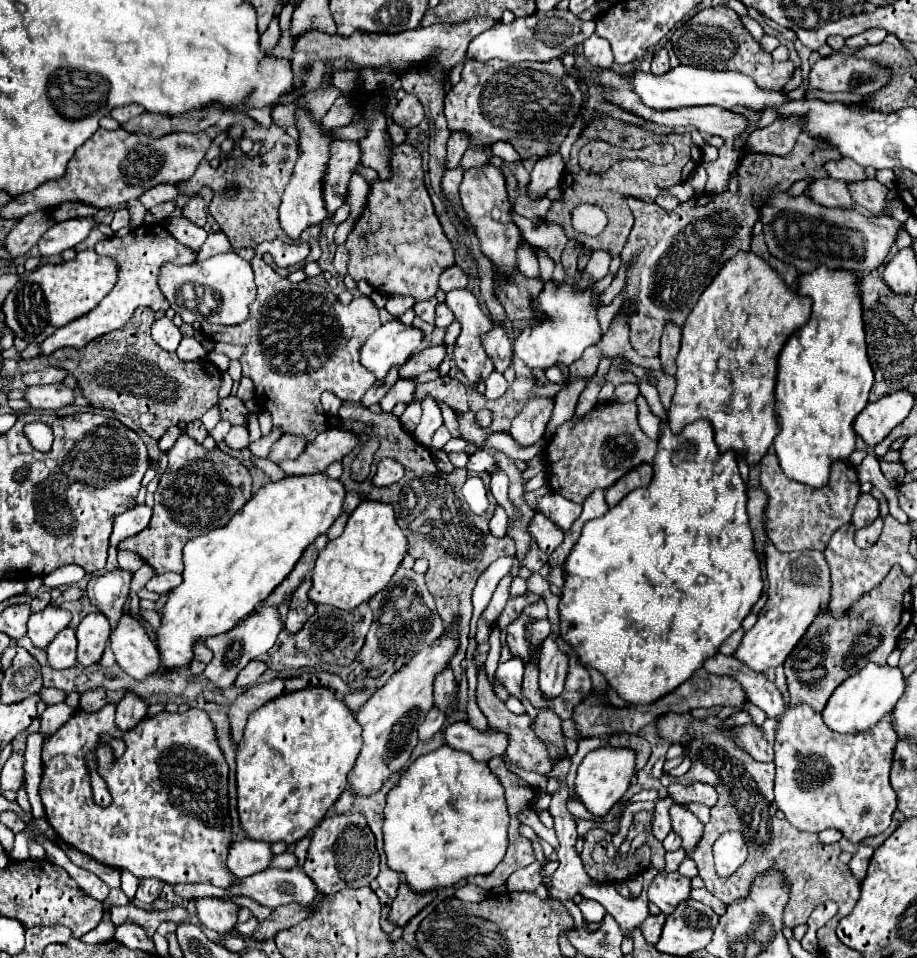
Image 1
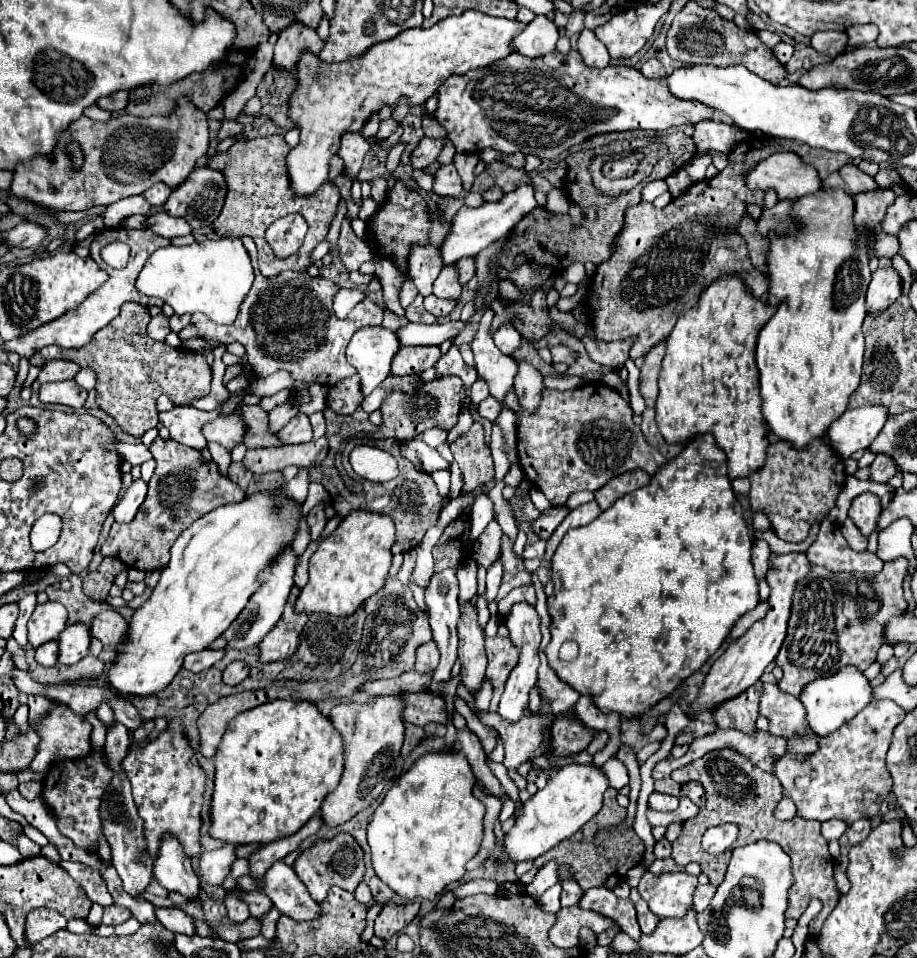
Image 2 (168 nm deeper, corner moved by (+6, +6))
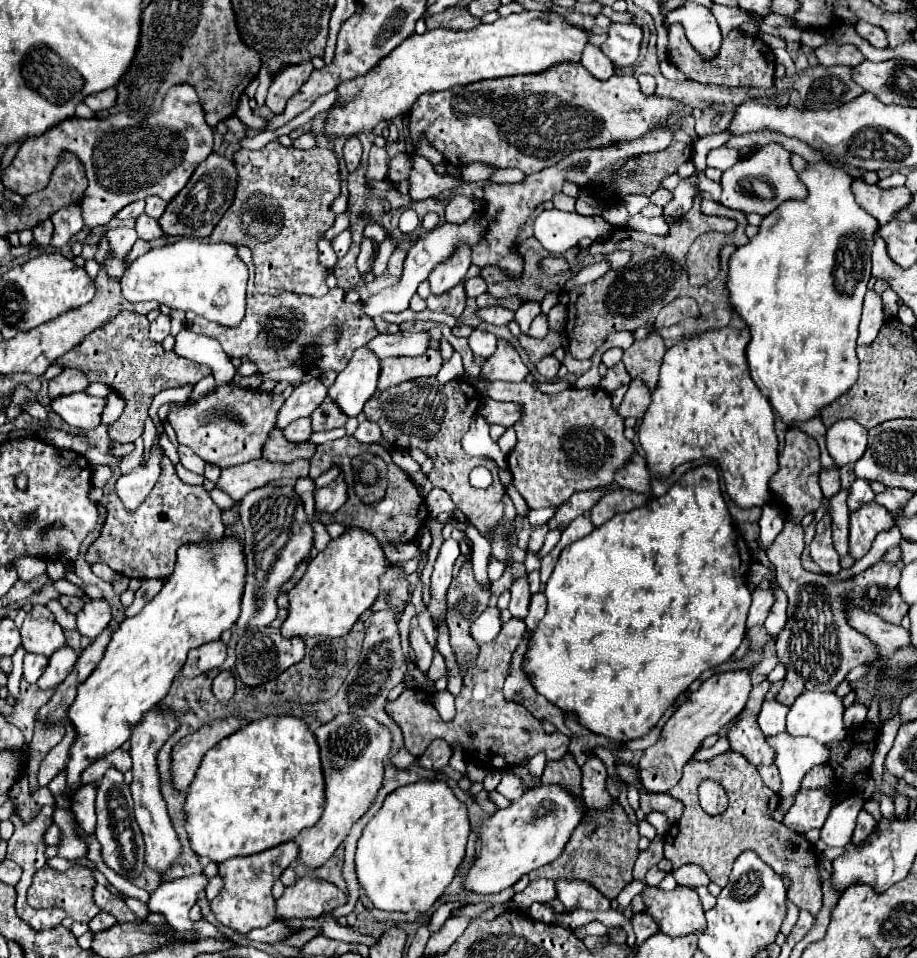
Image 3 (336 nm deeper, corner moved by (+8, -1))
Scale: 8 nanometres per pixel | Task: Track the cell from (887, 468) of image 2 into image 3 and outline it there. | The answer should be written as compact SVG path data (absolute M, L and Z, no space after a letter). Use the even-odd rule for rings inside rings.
M856 479L850 487L850 495L848 495L848 509L854 511L858 509L860 505L868 503L868 501L874 501L874 491L870 487L870 481L866 479Z

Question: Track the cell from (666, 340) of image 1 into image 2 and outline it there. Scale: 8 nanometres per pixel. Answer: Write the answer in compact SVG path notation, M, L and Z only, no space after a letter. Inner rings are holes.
M656 344L644 356L644 366L640 368L640 394L646 400L646 408L654 408L658 396L658 374L662 370L664 350L664 344Z

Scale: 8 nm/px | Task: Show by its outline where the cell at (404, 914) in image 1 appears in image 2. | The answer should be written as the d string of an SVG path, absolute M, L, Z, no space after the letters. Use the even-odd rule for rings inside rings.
M392 902L384 904L374 924L374 936L382 940L390 940L394 934L404 930L416 918L418 908L420 908L418 902L408 902L406 906L396 906Z

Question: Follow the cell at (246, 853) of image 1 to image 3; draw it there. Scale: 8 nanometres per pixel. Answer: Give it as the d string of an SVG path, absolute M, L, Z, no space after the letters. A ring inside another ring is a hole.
M204 873L180 877L180 879L172 879L172 881L162 881L162 885L150 893L148 909L152 913L156 913L156 911L164 913L168 925L174 927L178 933L196 931L204 939L208 939L208 937L224 939L224 935L214 925L208 925L206 921L192 923L188 917L190 907L198 901L198 893L204 891L206 885L208 885L208 877Z

